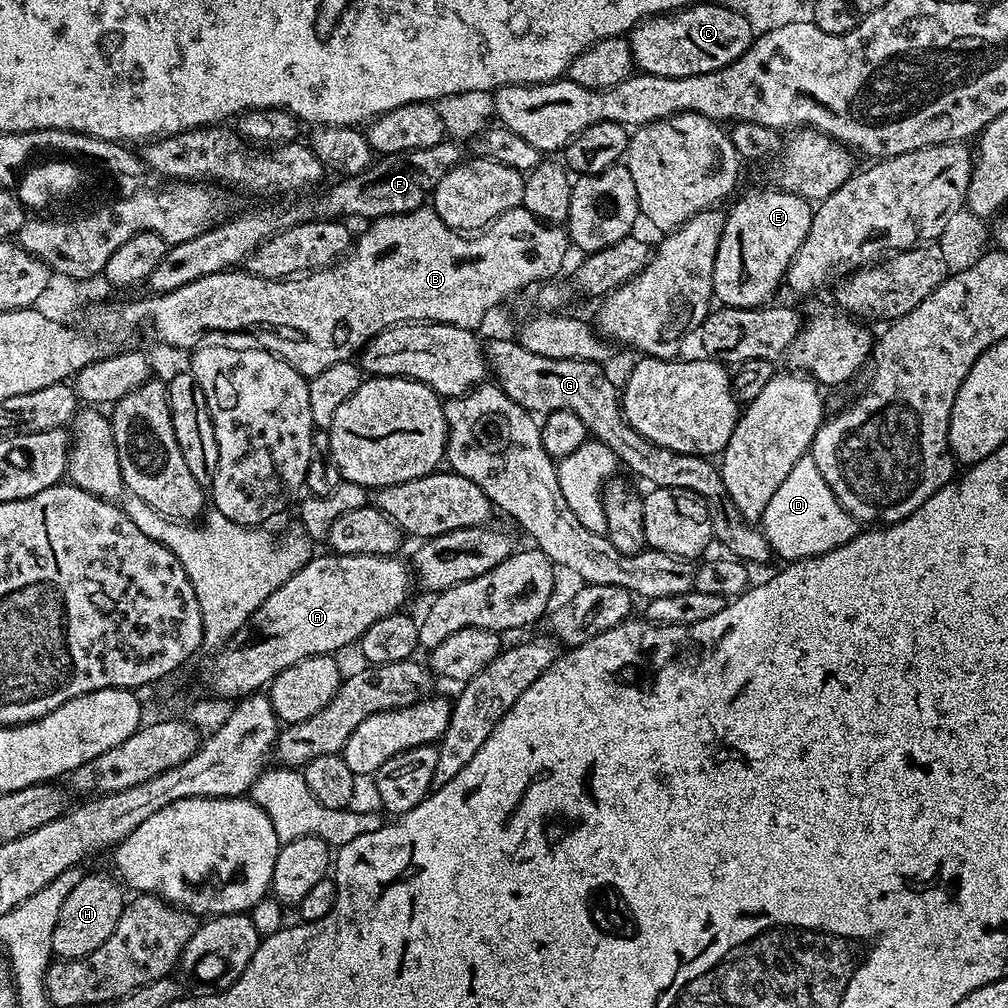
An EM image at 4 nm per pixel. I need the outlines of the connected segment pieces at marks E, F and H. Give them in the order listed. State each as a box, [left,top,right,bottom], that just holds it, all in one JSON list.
[[712,186,814,308],[146,138,466,294],[52,872,126,960]]

